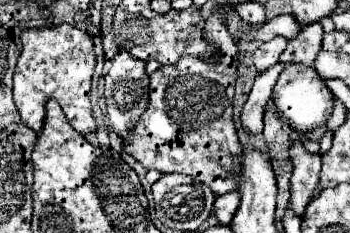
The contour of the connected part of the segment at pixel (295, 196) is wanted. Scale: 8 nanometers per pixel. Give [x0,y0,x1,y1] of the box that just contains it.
[290,131,320,217]

